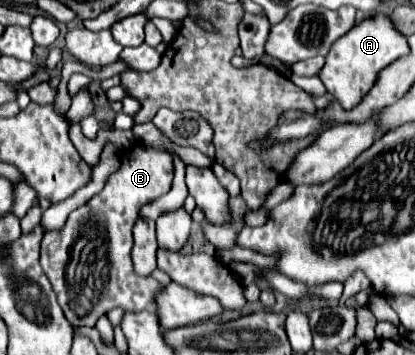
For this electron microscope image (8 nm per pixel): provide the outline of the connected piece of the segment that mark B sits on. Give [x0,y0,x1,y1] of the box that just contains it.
[40,144,174,326]

